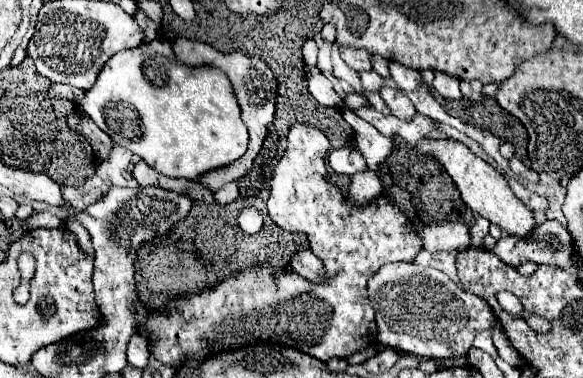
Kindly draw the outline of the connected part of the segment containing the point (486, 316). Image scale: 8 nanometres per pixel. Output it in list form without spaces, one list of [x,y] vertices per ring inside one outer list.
[[[397,267],[397,269],[381,269],[377,271],[367,283],[367,297],[375,309],[375,323],[377,323],[377,341],[393,347],[403,353],[413,353],[423,359],[447,359],[467,355],[473,345],[473,337],[479,331],[493,330],[497,323],[493,309],[477,295],[463,291],[457,287],[445,273],[433,267]]]

